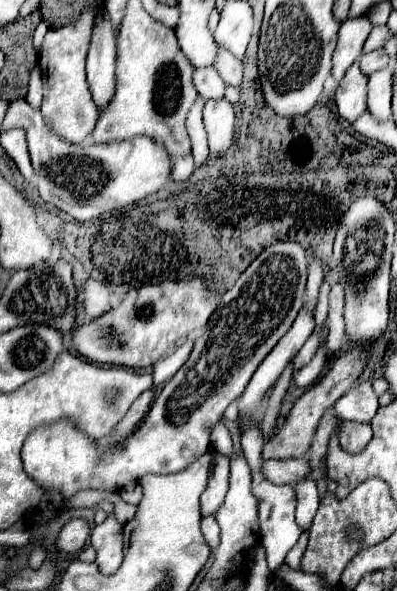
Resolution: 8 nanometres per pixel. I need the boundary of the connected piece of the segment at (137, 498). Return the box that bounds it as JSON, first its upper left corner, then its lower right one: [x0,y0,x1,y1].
[119,483,142,505]

